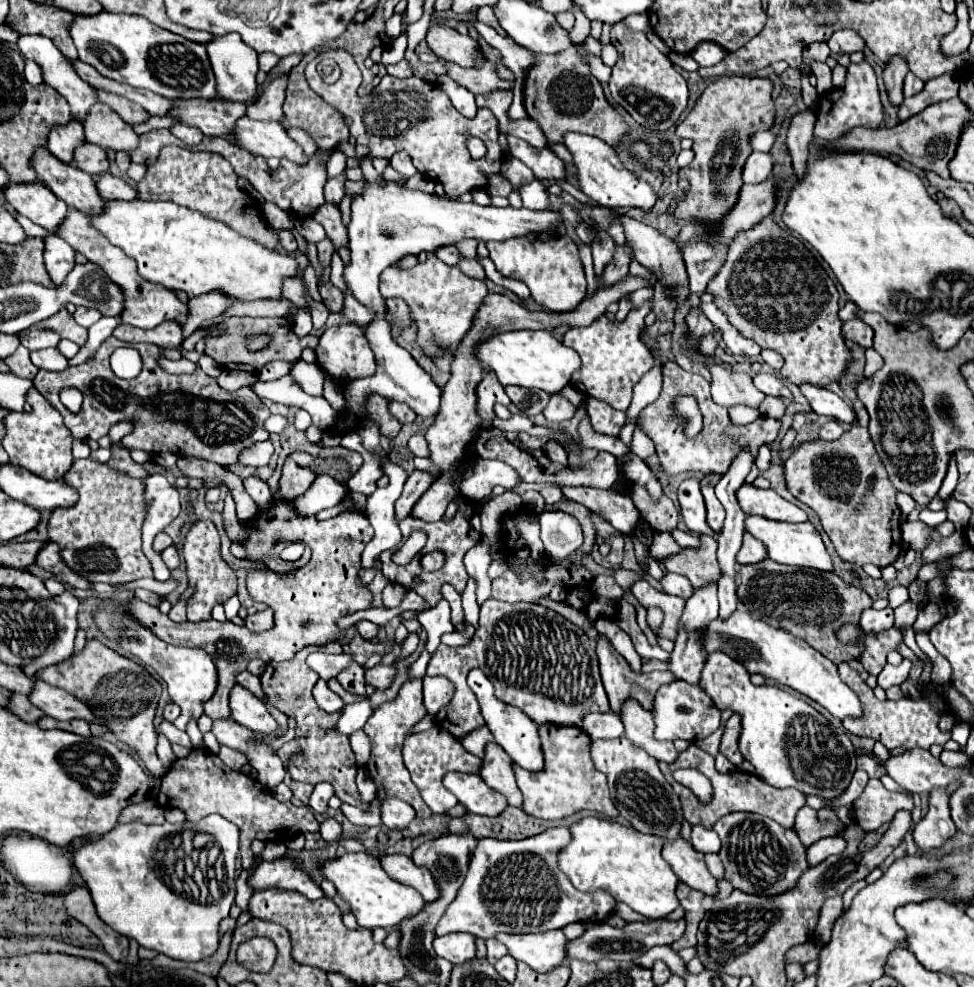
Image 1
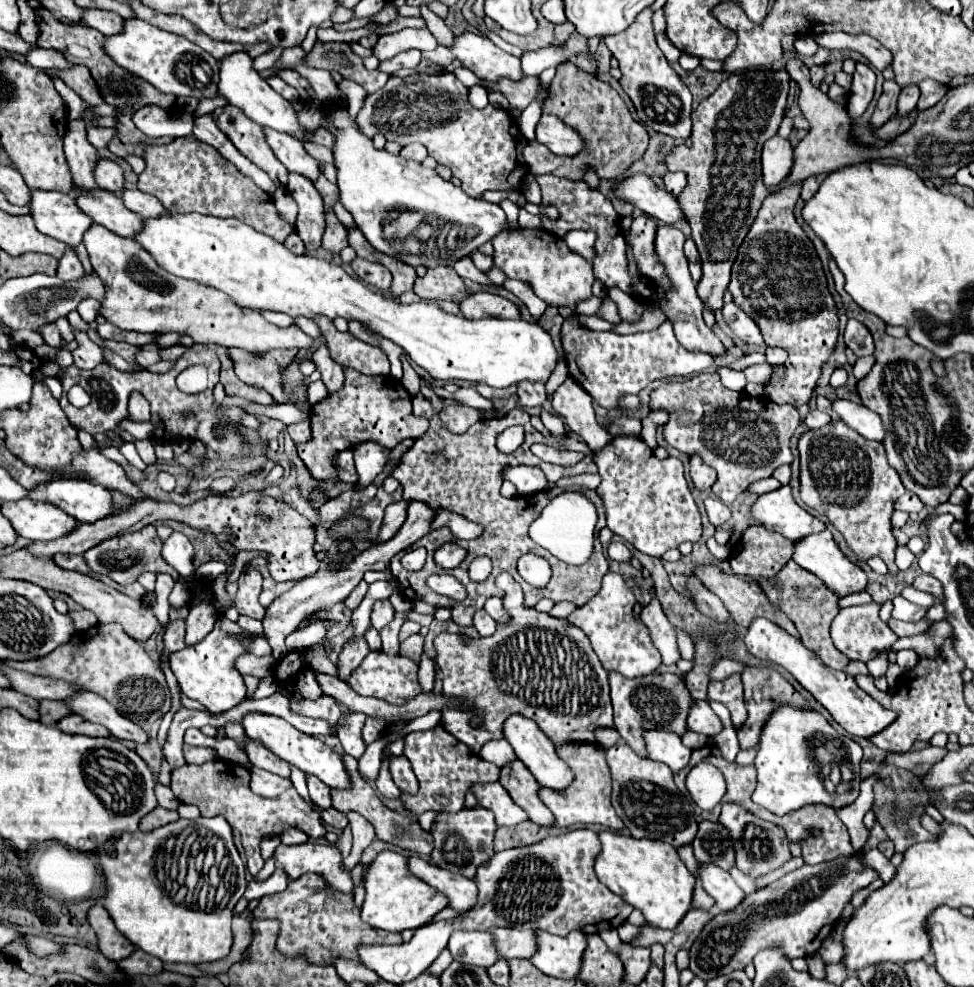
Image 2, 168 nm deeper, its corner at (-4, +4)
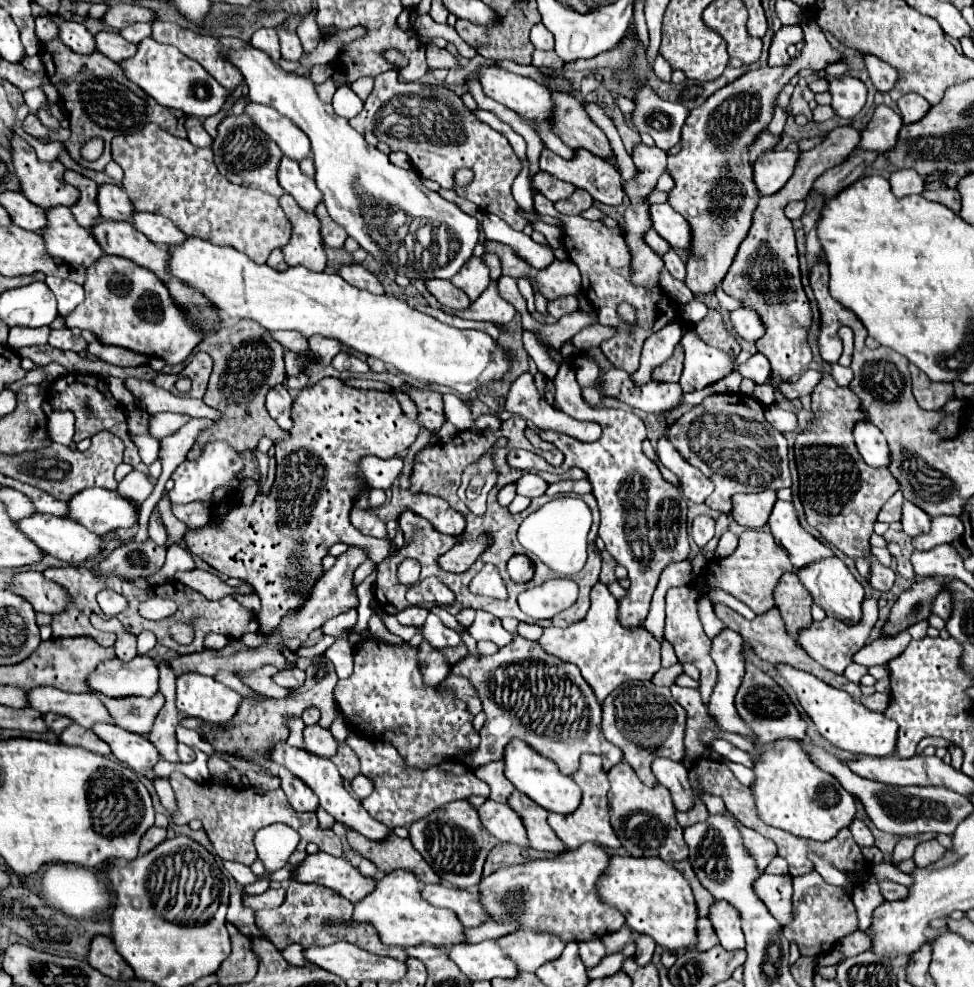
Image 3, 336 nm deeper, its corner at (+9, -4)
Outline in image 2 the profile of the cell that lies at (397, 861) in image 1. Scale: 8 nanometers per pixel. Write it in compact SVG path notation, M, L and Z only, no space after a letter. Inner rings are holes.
M411 856L407 860L407 866L409 866L411 874L415 874L423 882L427 882L435 890L439 890L443 896L447 896L451 908L463 912L475 904L477 886L473 880L459 876L459 874L453 874L449 870L443 870L439 866L433 866L419 856Z

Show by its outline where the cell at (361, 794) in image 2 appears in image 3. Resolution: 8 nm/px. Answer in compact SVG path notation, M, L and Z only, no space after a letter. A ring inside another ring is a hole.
M348 830L348 844L360 852L364 858L372 860L376 868L384 874L390 874L394 870L406 870L414 872L422 884L440 884L442 878L426 864L426 860L414 850L412 842L408 838L398 838L396 834L390 834L390 842L370 842L368 838L362 838Z

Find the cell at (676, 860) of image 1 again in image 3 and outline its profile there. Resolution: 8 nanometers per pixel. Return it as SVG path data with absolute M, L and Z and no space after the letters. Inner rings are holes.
M714 902L714 906L710 908L710 920L724 950L746 948L746 940L738 922L738 912L734 908L726 906L724 902Z

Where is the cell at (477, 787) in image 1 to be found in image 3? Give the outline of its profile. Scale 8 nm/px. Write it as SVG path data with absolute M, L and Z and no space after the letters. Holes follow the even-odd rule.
M486 800L478 808L478 814L480 814L480 820L486 826L486 830L490 834L494 834L500 842L530 848L530 842L526 836L526 826L524 826L522 818L510 806L502 806L494 800Z

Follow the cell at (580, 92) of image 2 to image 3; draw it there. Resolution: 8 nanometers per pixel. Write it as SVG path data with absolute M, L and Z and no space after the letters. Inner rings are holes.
M538 172L536 174L536 190L540 194L544 194L550 202L558 202L558 200L564 200L568 196L572 196L572 192L576 190L574 186L570 186L568 182L562 182L546 172Z

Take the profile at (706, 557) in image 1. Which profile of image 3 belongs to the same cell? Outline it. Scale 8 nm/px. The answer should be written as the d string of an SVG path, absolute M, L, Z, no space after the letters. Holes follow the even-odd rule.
M714 606L714 612L716 612L716 616L718 616L730 630L738 632L738 634L744 638L744 642L746 642L748 646L752 646L754 652L756 652L762 660L766 660L766 662L770 662L770 664L788 664L788 666L792 666L792 668L796 668L796 670L804 670L804 672L814 674L816 678L820 678L822 682L826 682L826 684L830 684L830 686L834 686L834 688L846 690L846 692L852 694L854 698L860 698L860 696L862 696L858 684L846 680L844 676L838 676L838 674L826 670L826 668L820 666L818 662L814 662L814 660L800 648L800 644L796 646L796 640L788 636L786 624L784 624L784 620L782 620L782 616L780 616L780 612L778 612L776 608L768 610L766 614L756 616L752 622L746 620L746 618L742 618L740 614L736 614L734 610L730 610L730 608L726 608L726 606Z

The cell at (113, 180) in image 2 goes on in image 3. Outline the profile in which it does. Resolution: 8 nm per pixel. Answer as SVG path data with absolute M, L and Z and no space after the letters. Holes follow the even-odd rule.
M104 184L98 188L98 206L106 220L118 222L132 222L132 216L136 212L128 194L114 184Z

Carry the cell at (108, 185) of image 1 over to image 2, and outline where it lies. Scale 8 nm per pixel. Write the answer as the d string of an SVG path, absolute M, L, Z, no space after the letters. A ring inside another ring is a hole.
M123 188L119 198L123 200L123 204L125 204L131 212L139 214L141 218L155 218L155 216L167 212L167 210L163 208L163 204L161 204L155 196L151 196L151 194L147 194L147 192L141 192L141 190L137 190L137 188Z

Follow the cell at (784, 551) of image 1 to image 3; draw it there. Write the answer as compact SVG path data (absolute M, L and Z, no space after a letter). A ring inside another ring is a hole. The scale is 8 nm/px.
M828 558L826 562L816 562L814 566L806 566L806 570L796 570L796 574L812 594L814 602L826 612L826 616L836 616L846 624L858 624L862 620L864 588L840 558Z

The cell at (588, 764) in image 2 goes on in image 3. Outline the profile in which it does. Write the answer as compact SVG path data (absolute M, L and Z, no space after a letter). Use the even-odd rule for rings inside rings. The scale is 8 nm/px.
M582 754L580 758L580 770L578 774L572 774L574 782L582 788L582 804L578 806L578 810L574 814L568 814L566 818L562 818L560 814L548 814L548 822L552 826L552 830L556 832L556 836L570 846L570 850L586 844L586 842L594 842L598 846L606 846L606 848L620 848L620 840L614 834L614 828L610 826L610 814L608 814L608 800L606 794L610 790L608 784L608 776L602 770L602 760L596 754Z

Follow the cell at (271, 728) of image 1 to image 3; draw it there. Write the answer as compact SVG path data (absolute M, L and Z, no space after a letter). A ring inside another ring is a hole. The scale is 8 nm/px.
M278 744L272 752L270 752L270 758L276 762L276 764L282 764L286 768L290 768L298 778L302 778L306 784L310 784L310 788L316 792L316 796L320 798L320 804L322 808L334 816L336 822L344 824L346 828L350 830L356 830L358 834L366 836L368 840L372 842L384 842L388 836L390 836L390 828L384 826L382 822L374 820L360 804L360 800L356 800L354 796L350 796L350 792L344 788L344 782L338 774L338 768L334 766L332 760L326 760L326 758L316 758L314 754L306 752L306 750L298 750L298 748L292 748L288 744Z

